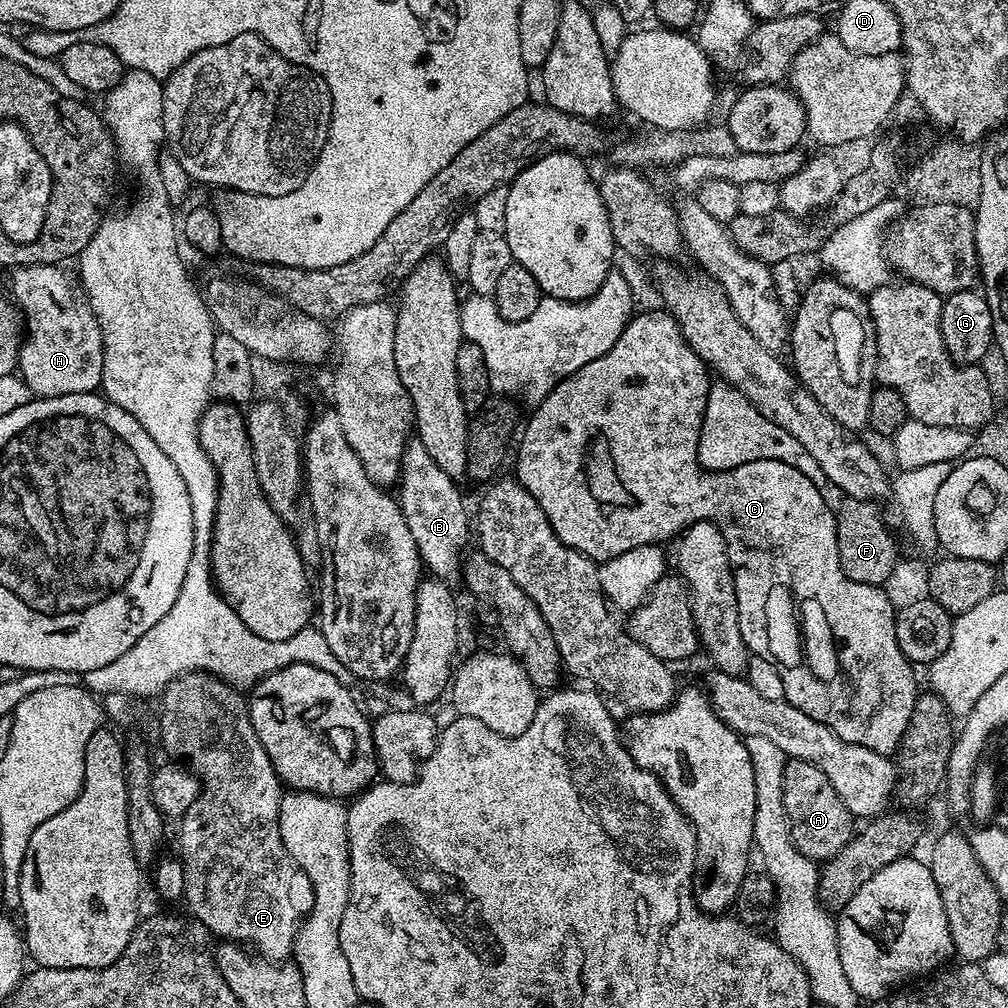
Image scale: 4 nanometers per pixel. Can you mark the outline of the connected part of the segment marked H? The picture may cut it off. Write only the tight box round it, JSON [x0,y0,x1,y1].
[10,264,106,398]

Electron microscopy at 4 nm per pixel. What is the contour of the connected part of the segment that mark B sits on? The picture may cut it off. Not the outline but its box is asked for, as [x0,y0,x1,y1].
[398,438,470,582]

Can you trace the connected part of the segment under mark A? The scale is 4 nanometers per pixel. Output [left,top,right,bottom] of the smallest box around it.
[782,759,854,862]

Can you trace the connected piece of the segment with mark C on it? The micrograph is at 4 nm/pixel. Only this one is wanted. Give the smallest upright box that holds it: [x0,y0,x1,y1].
[515,310,918,757]

